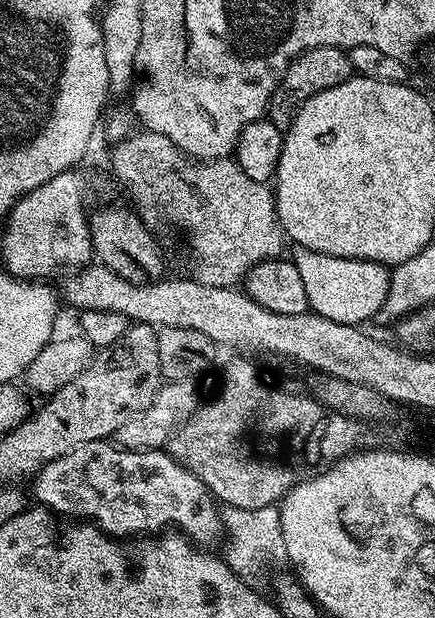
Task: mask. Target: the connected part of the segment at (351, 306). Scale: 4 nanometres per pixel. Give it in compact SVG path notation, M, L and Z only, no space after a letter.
M297 246L294 251L294 254L291 254L291 261L295 264L295 268L299 268L299 277L303 280L303 288L307 292L309 310L312 313L323 316L327 320L335 320L335 324L356 327L365 324L361 322L367 321L368 318L371 320L376 317L378 308L386 296L390 276L390 271L380 262L364 262L362 258L336 258L302 246Z

